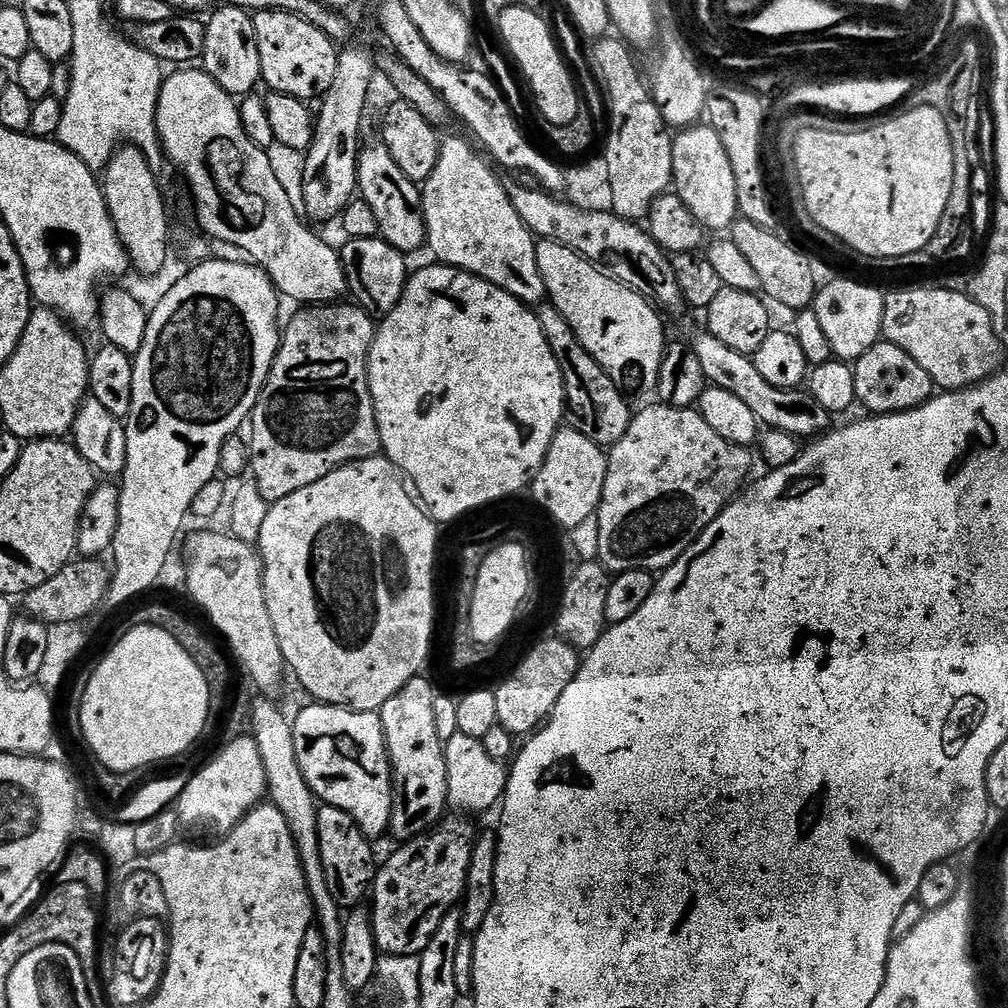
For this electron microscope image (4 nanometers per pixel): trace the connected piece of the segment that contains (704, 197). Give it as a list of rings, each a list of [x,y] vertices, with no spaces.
[[[693,126],[677,131],[672,141],[672,153],[674,154],[674,166],[672,178],[674,192],[682,198],[682,202],[690,210],[696,221],[706,230],[712,228],[716,232],[731,229],[738,219],[738,197],[735,194],[735,180],[733,167],[730,164],[729,155],[722,146],[722,141],[711,126]]]

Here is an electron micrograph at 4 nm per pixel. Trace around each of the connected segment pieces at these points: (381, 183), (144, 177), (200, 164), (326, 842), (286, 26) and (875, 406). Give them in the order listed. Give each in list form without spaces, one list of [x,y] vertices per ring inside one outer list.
[[[383,142],[375,143],[365,143],[361,147],[356,171],[358,192],[374,212],[379,239],[400,252],[411,254],[419,248],[423,249],[426,244],[424,208],[420,204],[421,189],[414,182],[410,182],[406,174],[402,174],[402,169],[394,163],[394,158],[390,158],[390,150],[386,150]]]
[[[131,146],[117,148],[102,172],[104,201],[118,238],[128,256],[129,265],[144,276],[156,276],[163,270],[168,260],[168,235],[172,232],[168,225],[168,204],[160,193],[156,176],[157,169],[150,166],[142,150]]]
[[[184,66],[165,75],[158,96],[156,129],[167,163],[173,164],[188,179],[192,204],[196,207],[196,220],[205,237],[213,241],[221,240],[232,248],[241,248],[253,265],[264,269],[281,297],[289,296],[300,306],[327,306],[339,301],[343,297],[340,295],[348,292],[339,251],[335,247],[332,249],[322,237],[315,236],[307,228],[309,225],[290,204],[286,191],[282,190],[265,149],[254,146],[254,142],[246,138],[237,101],[222,90],[222,86],[218,86],[218,82],[214,82],[203,67]]]
[[[329,804],[318,807],[318,850],[322,850],[322,870],[326,870],[326,883],[330,886],[330,894],[334,894],[334,902],[338,902],[341,909],[351,910],[365,903],[378,871],[378,859],[372,853],[373,841],[346,814],[346,810],[338,810]]]
[[[257,12],[252,16],[258,34],[258,58],[262,58],[261,81],[273,92],[305,102],[323,98],[336,73],[337,45],[325,32],[289,12]]]
[[[881,342],[875,344],[866,354],[862,354],[860,360],[855,361],[856,370],[856,398],[862,405],[864,403],[864,412],[885,416],[895,412],[905,412],[914,410],[922,406],[927,400],[931,400],[934,395],[934,385],[930,374],[906,354],[898,346]]]

